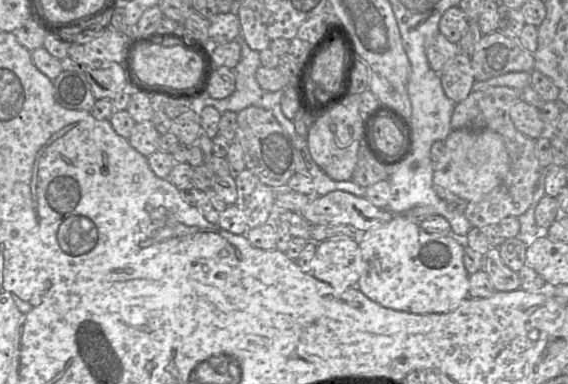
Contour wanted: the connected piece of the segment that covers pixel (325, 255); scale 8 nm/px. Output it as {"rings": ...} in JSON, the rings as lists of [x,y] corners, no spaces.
{"rings":[[[353,239],[327,240],[317,244],[311,274],[335,289],[356,287],[364,272],[359,244]]]}

